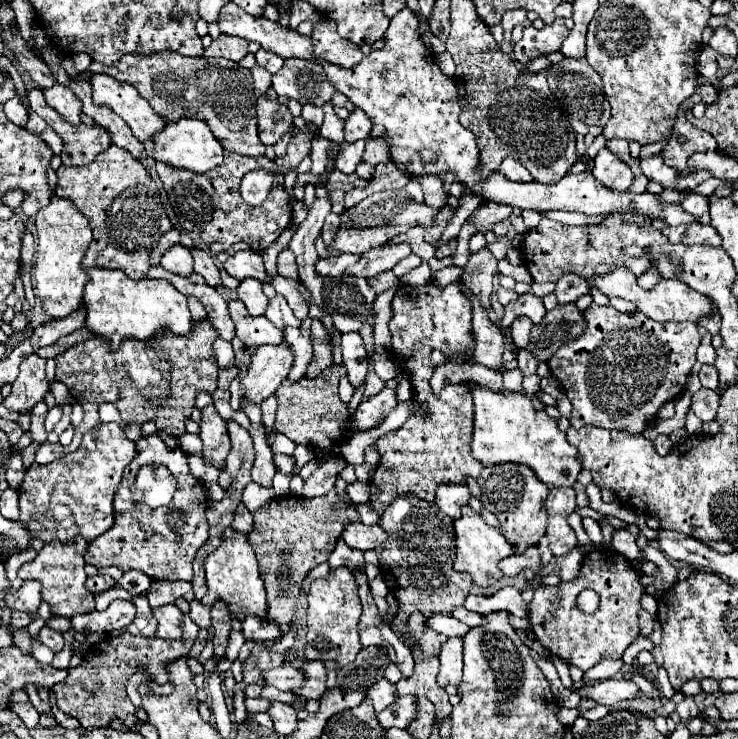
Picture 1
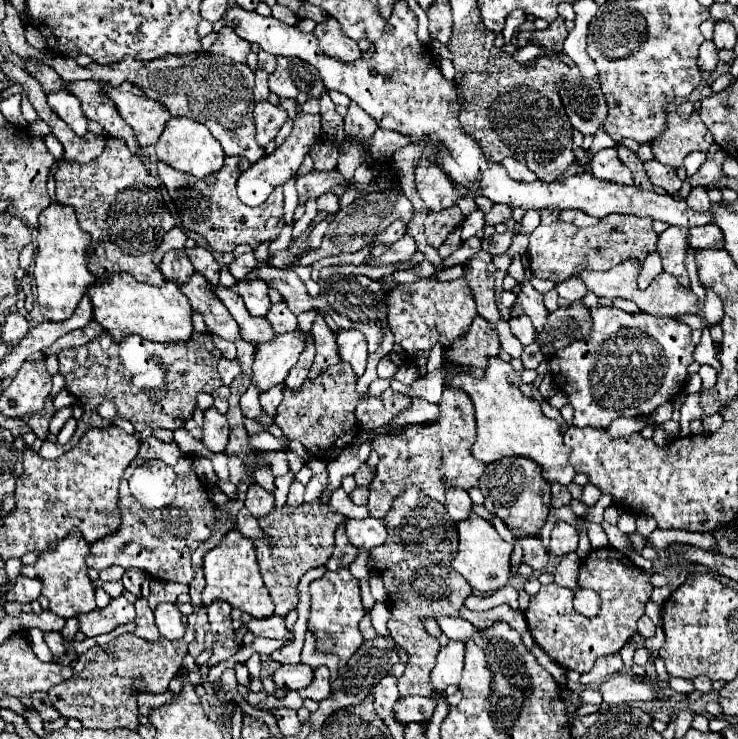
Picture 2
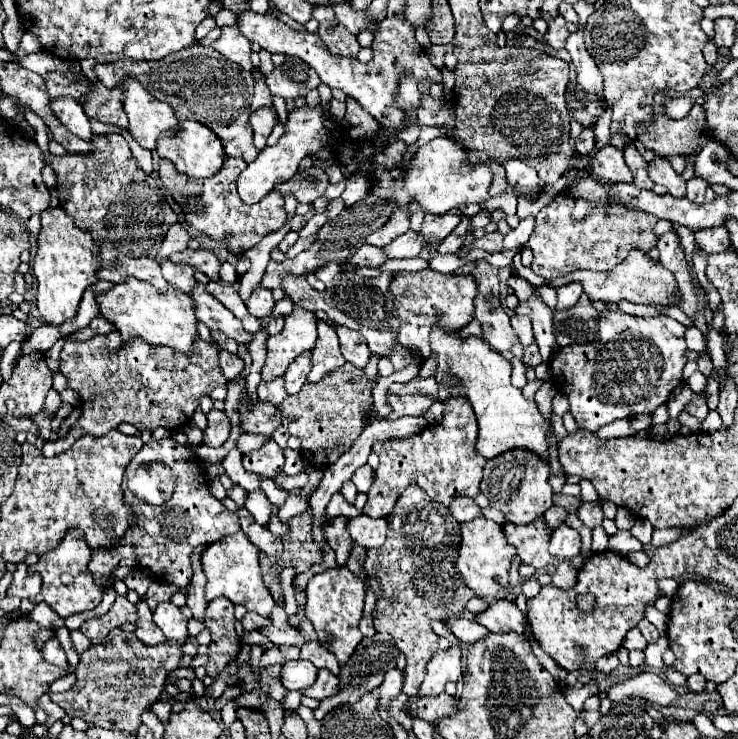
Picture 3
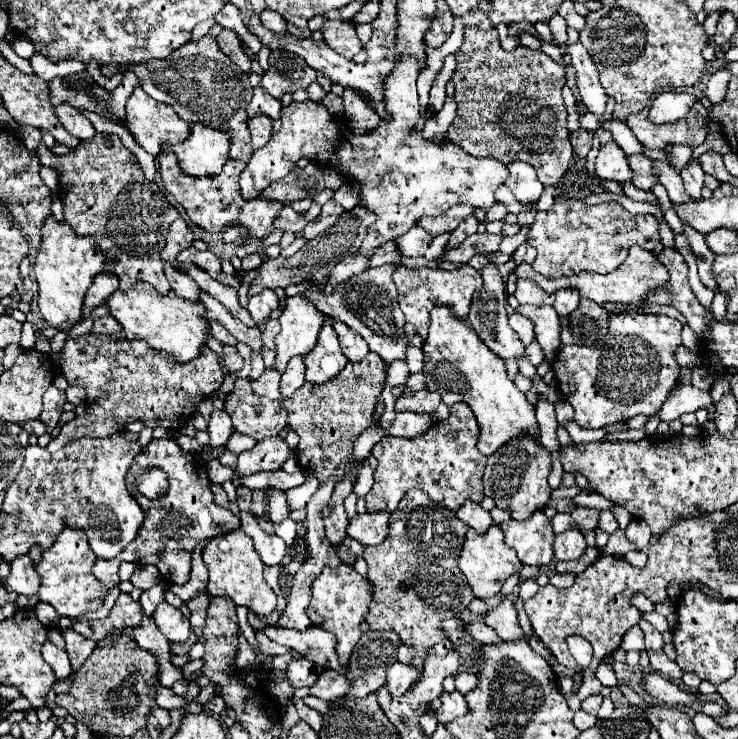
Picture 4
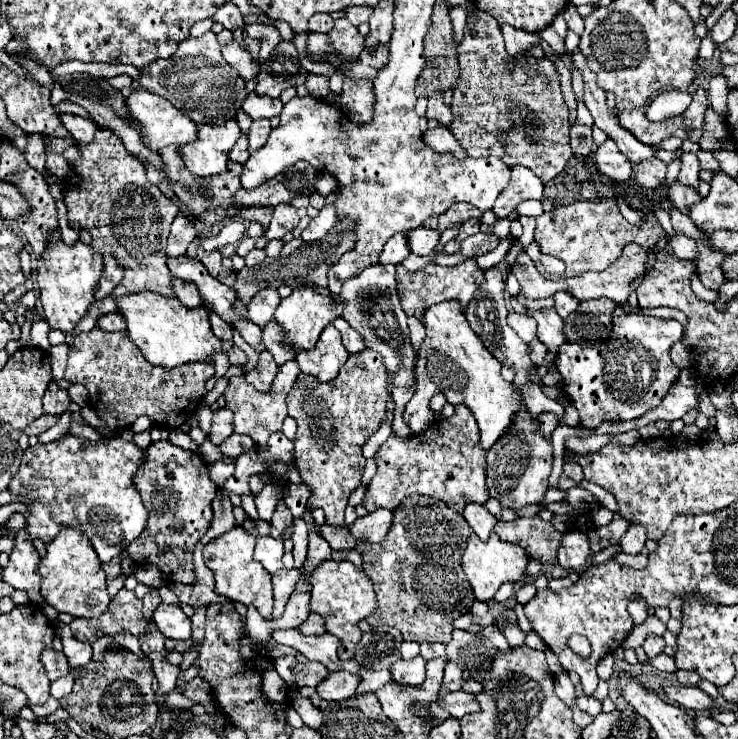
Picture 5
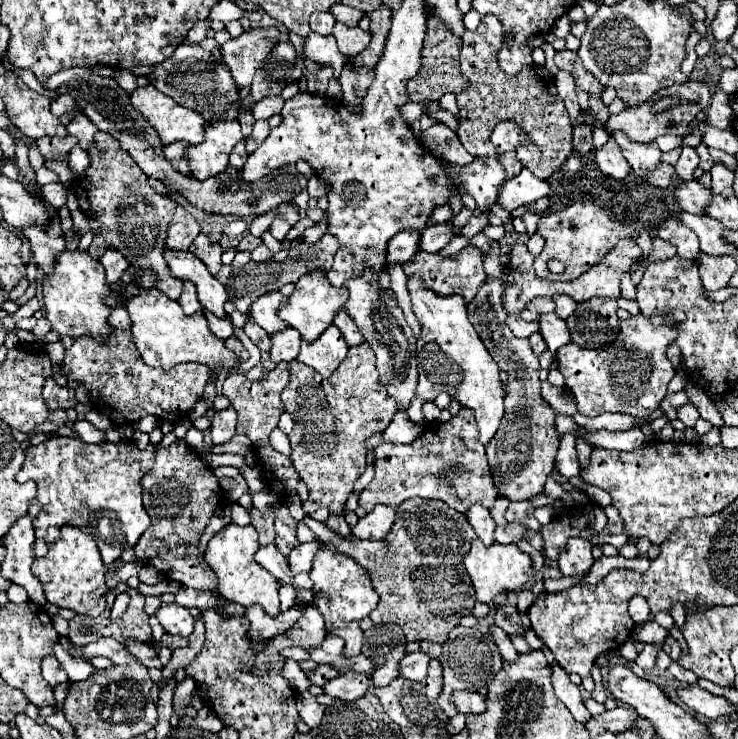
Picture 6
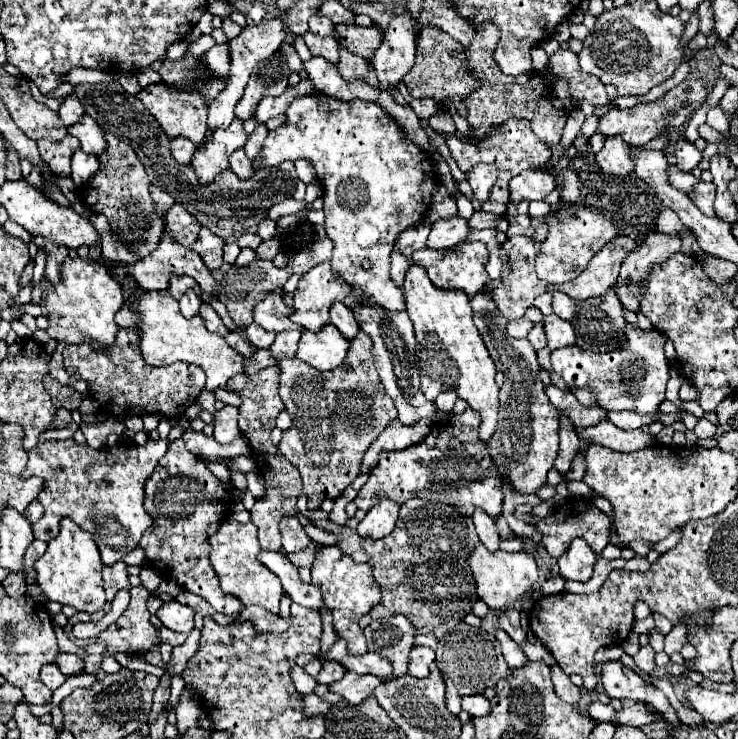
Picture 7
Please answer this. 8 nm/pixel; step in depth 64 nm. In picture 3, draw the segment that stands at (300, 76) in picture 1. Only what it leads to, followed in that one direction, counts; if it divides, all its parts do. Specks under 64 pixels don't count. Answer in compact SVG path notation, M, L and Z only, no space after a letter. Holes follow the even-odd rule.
M272 54L272 64L274 70L270 76L266 76L266 86L270 88L272 96L282 98L306 96L312 88L320 84L316 72L296 56Z

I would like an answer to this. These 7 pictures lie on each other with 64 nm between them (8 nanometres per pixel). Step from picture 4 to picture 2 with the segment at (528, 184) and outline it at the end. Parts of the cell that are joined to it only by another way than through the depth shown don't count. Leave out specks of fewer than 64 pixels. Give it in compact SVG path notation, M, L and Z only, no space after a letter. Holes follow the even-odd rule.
M516 158L504 160L502 166L508 170L510 178L516 180L516 182L534 182L536 180L536 174L530 168L526 168L522 162L518 162Z

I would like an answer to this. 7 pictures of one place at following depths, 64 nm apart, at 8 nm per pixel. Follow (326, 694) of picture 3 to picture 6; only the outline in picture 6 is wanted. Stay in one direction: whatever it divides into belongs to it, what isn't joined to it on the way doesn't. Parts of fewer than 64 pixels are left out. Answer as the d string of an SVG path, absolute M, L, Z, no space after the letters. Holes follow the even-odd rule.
M344 672L338 678L324 684L324 692L332 698L340 698L346 702L354 702L362 698L366 692L372 690L372 678L368 674L356 674L356 672Z

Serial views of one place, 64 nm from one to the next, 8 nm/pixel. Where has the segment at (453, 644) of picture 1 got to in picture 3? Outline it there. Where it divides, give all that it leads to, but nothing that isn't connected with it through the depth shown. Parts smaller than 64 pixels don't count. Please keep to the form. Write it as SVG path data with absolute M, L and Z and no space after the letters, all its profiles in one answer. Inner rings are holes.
M454 644L448 650L438 650L428 662L426 678L420 684L420 688L418 688L418 698L442 694L444 692L444 684L448 680L460 678L460 674L462 674L462 668L460 668L460 646Z

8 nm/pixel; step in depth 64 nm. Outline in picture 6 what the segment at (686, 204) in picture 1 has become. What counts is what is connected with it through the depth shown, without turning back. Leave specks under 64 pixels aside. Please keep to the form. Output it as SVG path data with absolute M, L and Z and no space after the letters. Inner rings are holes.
M682 146L682 154L680 154L680 160L676 162L676 172L680 178L684 180L692 180L692 174L694 170L698 168L698 152L696 148L690 148L690 146Z

